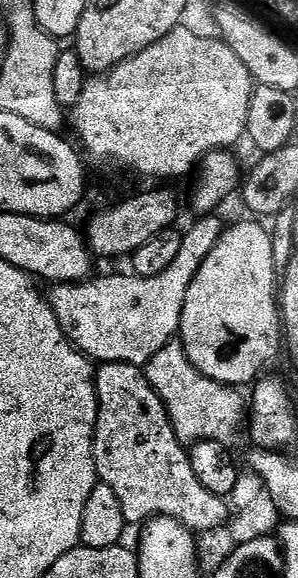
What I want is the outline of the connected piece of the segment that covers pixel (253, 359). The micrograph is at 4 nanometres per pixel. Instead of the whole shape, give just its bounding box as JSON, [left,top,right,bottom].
[178,219,282,386]

